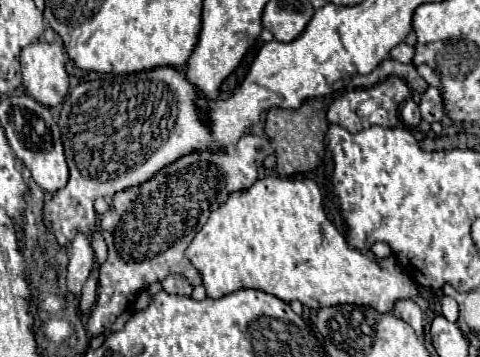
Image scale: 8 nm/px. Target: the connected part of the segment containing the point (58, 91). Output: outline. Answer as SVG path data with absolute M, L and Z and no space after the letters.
M39 41L35 45L25 47L21 51L21 73L27 93L45 107L57 107L69 91L69 79L67 79L69 75L65 71L65 63L67 63L67 53L61 43Z

